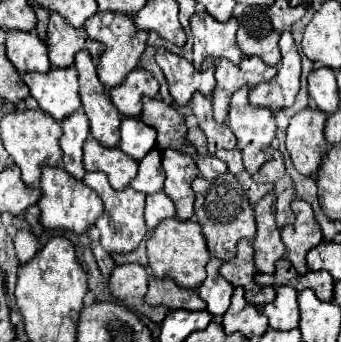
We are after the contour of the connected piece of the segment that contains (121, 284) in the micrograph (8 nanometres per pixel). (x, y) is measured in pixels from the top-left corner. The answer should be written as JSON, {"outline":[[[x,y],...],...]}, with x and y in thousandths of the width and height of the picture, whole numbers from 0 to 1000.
{"outline":[[[413,772],[337,778],[337,789],[326,795],[326,813],[320,813],[320,848],[372,901],[443,930],[449,942],[472,942],[490,918],[490,901],[478,901],[478,895],[425,889],[419,865],[431,854],[431,801]]]}

